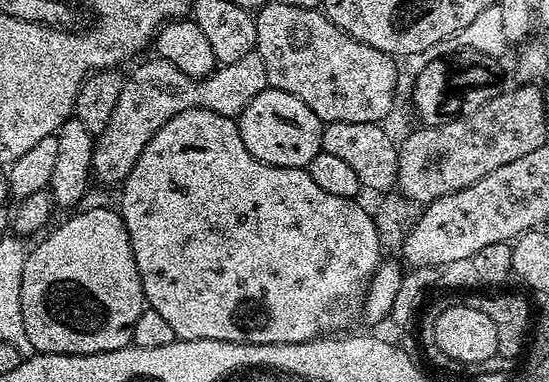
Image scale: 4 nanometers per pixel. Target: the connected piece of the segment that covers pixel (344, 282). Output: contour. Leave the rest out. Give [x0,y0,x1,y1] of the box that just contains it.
[120,108,384,345]

